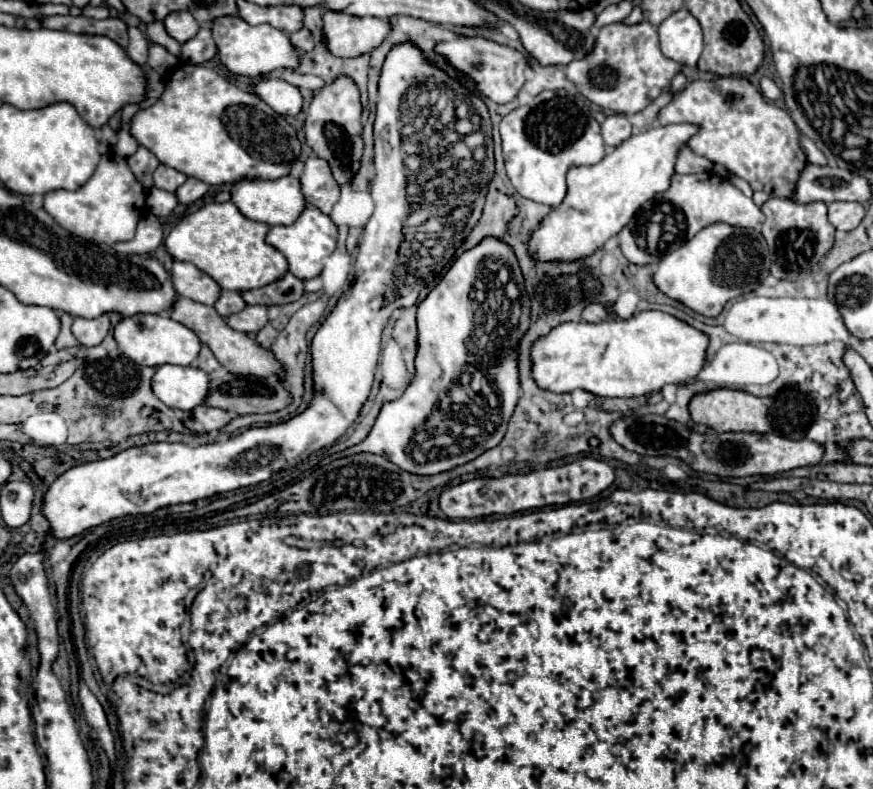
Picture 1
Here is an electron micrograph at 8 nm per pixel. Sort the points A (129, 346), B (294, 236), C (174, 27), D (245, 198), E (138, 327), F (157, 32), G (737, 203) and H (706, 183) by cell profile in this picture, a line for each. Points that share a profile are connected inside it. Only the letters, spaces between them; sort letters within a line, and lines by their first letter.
A E
B
C
D
F
G H

